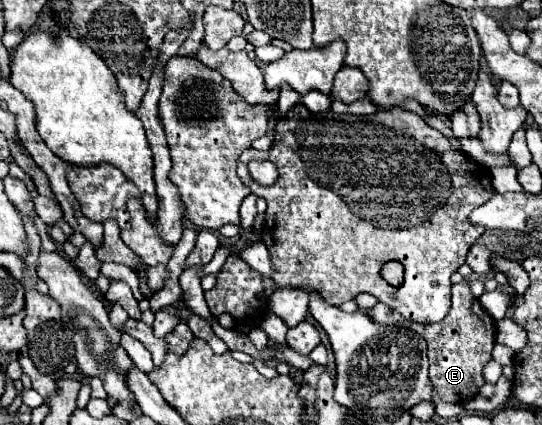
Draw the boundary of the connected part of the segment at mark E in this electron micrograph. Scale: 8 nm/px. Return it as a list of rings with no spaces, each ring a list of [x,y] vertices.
[[[467,280],[453,284],[453,304],[449,314],[441,322],[435,322],[435,324],[409,322],[395,310],[387,308],[383,302],[377,302],[371,310],[367,310],[367,314],[379,324],[407,326],[413,332],[417,332],[421,338],[425,338],[429,348],[427,352],[429,378],[441,400],[453,402],[453,404],[465,404],[479,394],[479,388],[485,384],[481,370],[483,370],[483,364],[491,358],[491,350],[495,344],[495,320],[481,308]]]

